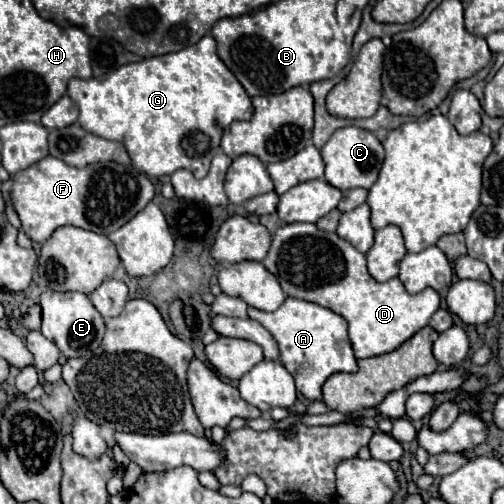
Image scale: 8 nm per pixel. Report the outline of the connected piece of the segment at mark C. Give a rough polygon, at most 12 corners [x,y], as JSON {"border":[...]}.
{"border":[[356,126],[336,130],[320,152],[326,182],[372,188],[384,148]]}

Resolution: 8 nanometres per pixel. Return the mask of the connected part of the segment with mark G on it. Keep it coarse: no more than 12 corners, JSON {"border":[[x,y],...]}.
{"border":[[216,40],[72,78],[84,130],[204,178],[252,100]]}

